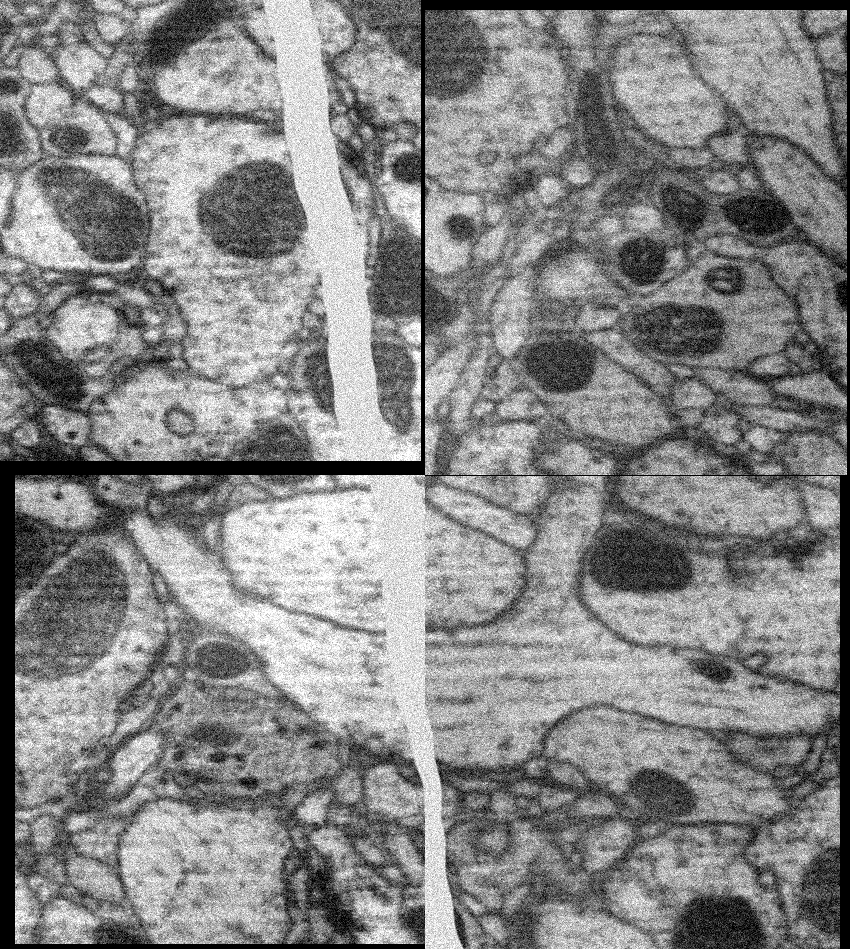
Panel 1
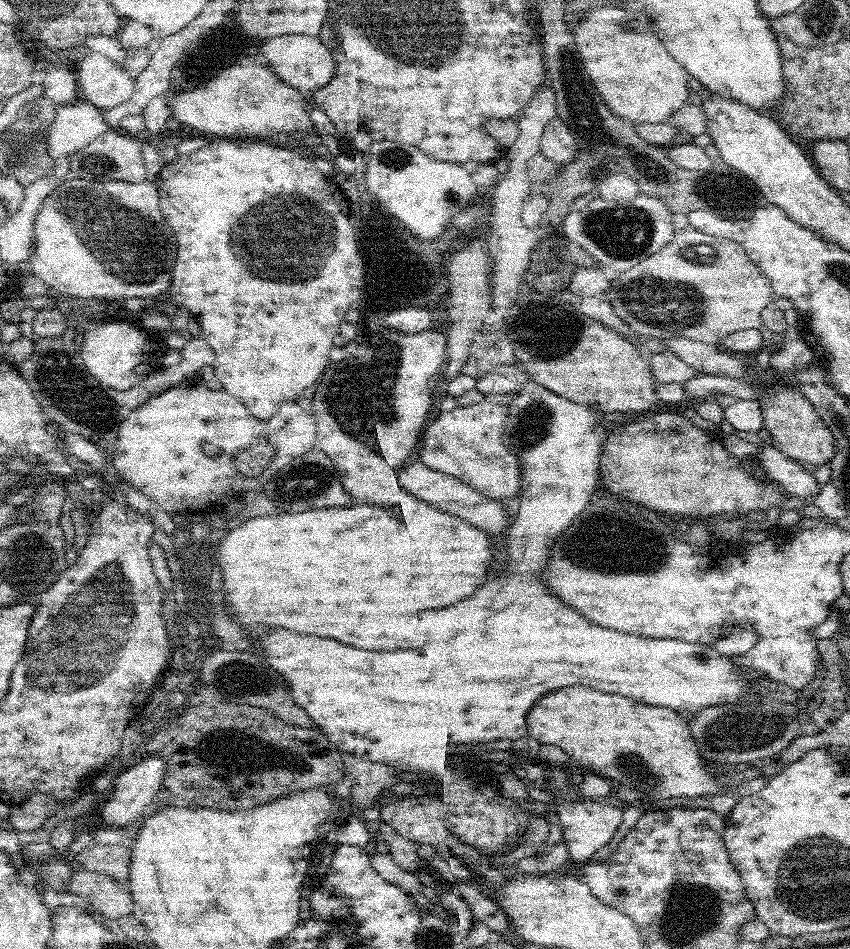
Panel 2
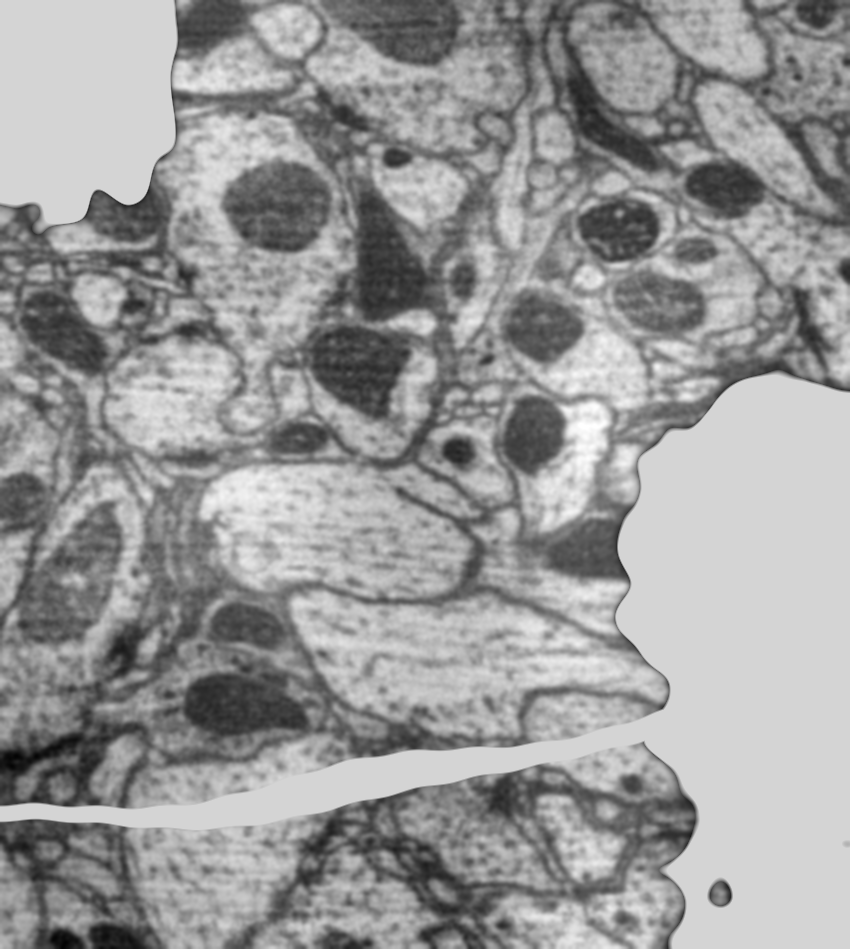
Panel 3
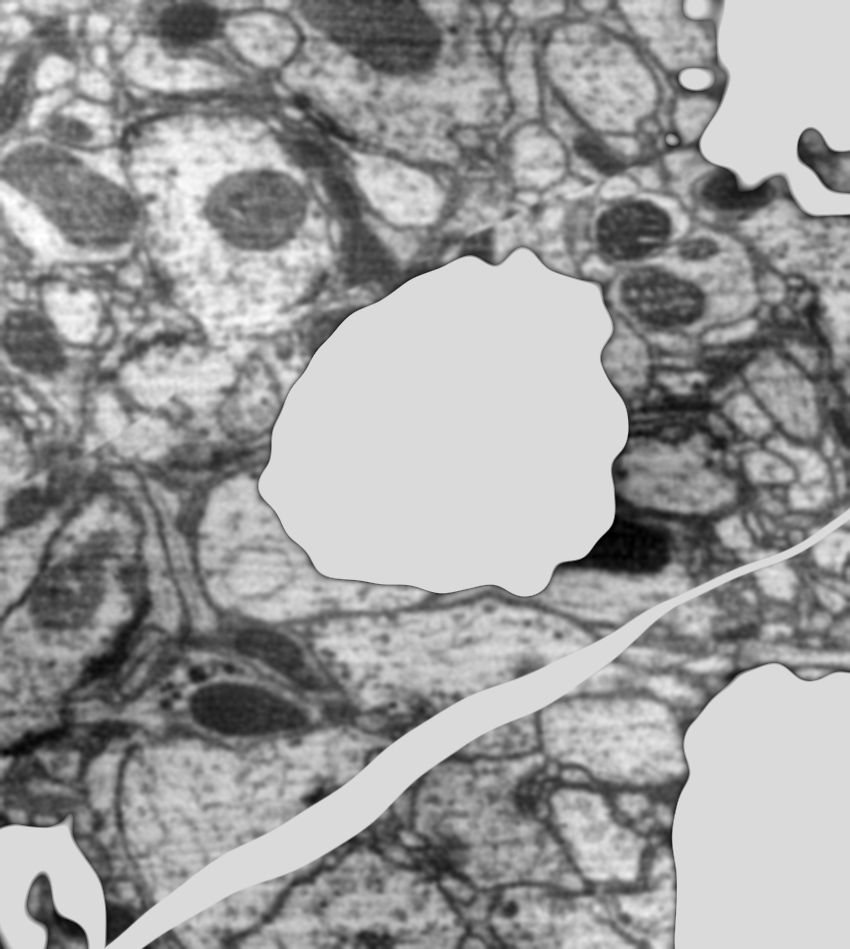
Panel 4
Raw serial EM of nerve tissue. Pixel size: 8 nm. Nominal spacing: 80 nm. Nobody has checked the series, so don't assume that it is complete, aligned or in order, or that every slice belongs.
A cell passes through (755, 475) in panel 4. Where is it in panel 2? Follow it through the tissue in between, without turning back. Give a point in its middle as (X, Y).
(778, 467)

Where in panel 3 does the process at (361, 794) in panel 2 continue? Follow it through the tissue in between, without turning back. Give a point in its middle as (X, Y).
(364, 727)

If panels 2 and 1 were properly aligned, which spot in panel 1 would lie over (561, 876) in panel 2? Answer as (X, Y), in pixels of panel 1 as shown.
(567, 893)

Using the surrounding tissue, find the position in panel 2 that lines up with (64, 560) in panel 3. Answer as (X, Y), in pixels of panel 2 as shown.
(72, 614)

